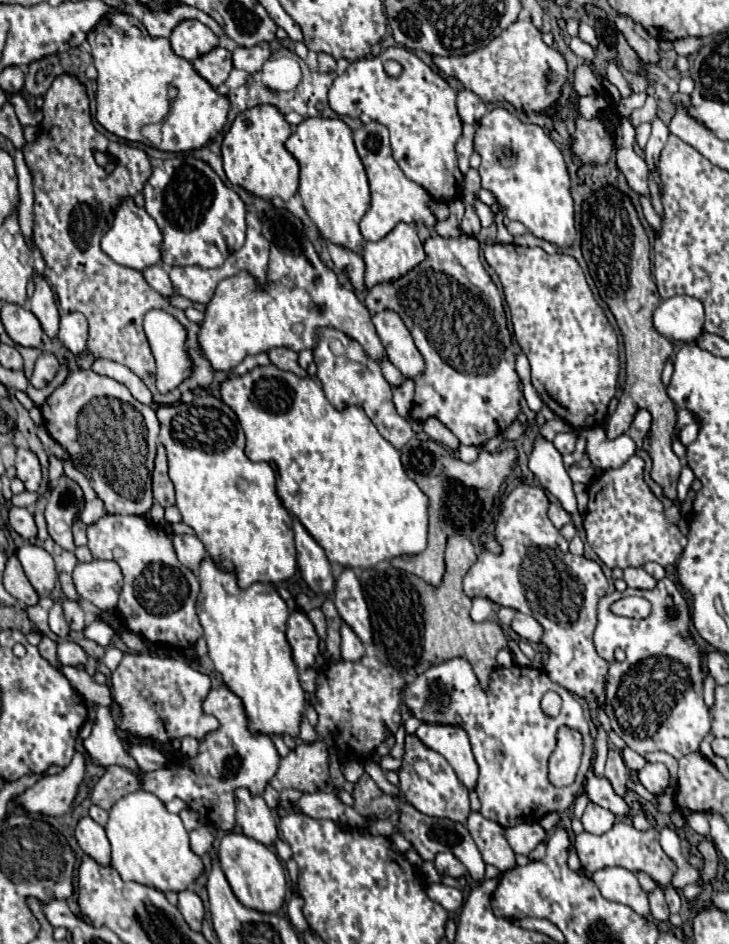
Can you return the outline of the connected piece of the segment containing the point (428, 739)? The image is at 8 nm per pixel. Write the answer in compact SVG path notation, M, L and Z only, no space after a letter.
M421 723L415 735L425 747L441 753L449 761L457 773L457 779L465 785L467 791L473 791L477 787L479 767L471 753L467 733L461 727L431 727Z

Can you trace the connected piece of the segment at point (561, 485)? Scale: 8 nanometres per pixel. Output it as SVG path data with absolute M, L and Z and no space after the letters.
M539 437L535 441L535 447L533 447L531 457L529 457L529 469L539 479L541 487L559 499L561 507L571 515L571 523L577 529L583 529L585 515L577 507L573 481L567 475L563 459L561 459L559 451L553 447L553 443L545 441L543 437Z

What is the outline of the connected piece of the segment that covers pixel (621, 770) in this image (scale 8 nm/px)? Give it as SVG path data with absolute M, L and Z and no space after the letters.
M609 749L609 757L607 757L607 765L605 765L605 777L607 781L613 785L613 791L617 795L625 795L625 783L629 779L629 769L623 763L621 751L617 749Z

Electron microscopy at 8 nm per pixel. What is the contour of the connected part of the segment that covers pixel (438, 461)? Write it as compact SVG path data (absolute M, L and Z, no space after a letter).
M413 437L403 449L401 449L401 461L407 471L407 475L419 485L419 489L429 497L429 545L423 553L415 557L395 557L391 561L393 567L403 569L407 573L413 573L427 581L429 585L437 587L445 575L445 545L451 535L465 535L471 537L471 533L483 525L483 519L489 517L489 511L493 507L493 501L505 483L505 479L513 473L517 467L517 449L507 447L495 453L483 451L477 461L463 463L457 457L451 457L447 449L433 441L419 441Z

